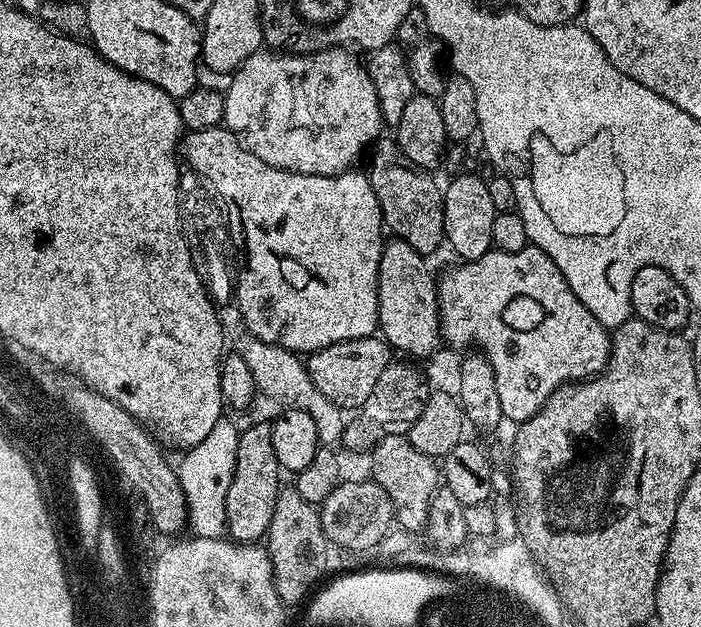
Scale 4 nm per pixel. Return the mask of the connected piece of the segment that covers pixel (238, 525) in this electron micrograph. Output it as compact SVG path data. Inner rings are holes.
M252 424L241 431L238 458L234 462L234 478L226 490L227 535L237 542L260 542L267 537L268 527L274 517L275 502L282 489L282 469L278 454L274 454L272 425Z

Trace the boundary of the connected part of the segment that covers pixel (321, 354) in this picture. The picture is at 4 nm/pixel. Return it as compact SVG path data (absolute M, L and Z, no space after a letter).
M373 334L321 348L320 351L311 353L306 363L314 386L318 386L318 390L322 390L322 394L326 394L326 398L330 398L330 402L337 404L341 410L349 410L348 408L356 408L364 403L367 405L371 401L372 391L375 390L382 370L393 360L394 352L388 347L387 340Z

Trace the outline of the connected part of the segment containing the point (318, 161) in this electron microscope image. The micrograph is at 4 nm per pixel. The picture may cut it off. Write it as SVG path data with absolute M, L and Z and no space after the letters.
M344 46L321 48L315 52L305 52L303 54L293 54L288 50L261 50L254 53L250 58L246 58L246 62L242 62L240 68L231 73L229 80L232 81L229 82L228 88L226 87L224 92L223 127L236 135L245 148L250 149L258 158L262 158L262 162L266 162L275 168L281 168L287 172L306 174L307 176L336 176L340 172L349 171L355 165L352 163L355 162L356 156L362 155L363 152L365 155L376 143L381 135L380 128L382 129L378 94L374 90L374 82L370 82L370 74L365 61L363 59L359 60L355 54L357 55L355 51Z

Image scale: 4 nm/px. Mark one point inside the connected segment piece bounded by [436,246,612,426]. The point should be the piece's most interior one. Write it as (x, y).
(516, 308)

